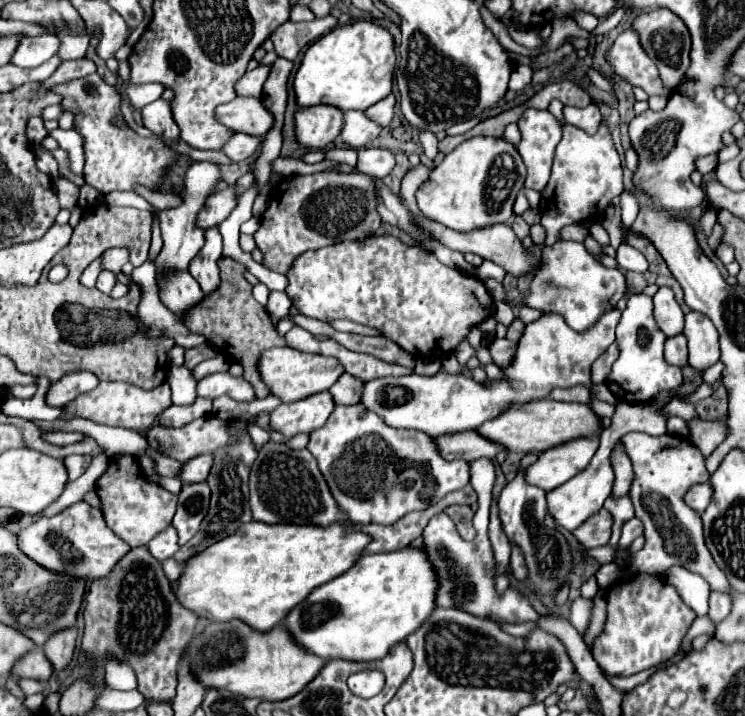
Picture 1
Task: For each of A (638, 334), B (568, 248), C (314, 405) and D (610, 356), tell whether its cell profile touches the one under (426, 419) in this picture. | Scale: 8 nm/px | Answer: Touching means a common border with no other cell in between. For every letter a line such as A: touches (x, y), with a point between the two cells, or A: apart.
A: touches (615, 327)
B: touches (573, 328)
C: apart
D: touches (595, 360)

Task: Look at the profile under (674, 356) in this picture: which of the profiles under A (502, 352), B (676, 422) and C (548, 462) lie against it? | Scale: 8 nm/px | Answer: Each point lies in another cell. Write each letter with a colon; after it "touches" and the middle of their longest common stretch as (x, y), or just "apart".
A: apart
B: apart
C: apart

